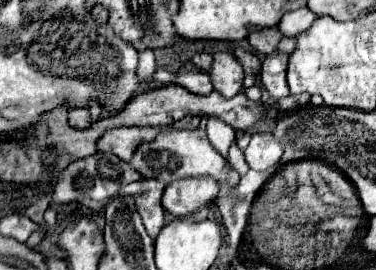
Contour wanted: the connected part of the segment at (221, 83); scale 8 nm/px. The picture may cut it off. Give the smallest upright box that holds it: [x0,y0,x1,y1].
[210,52,244,98]

